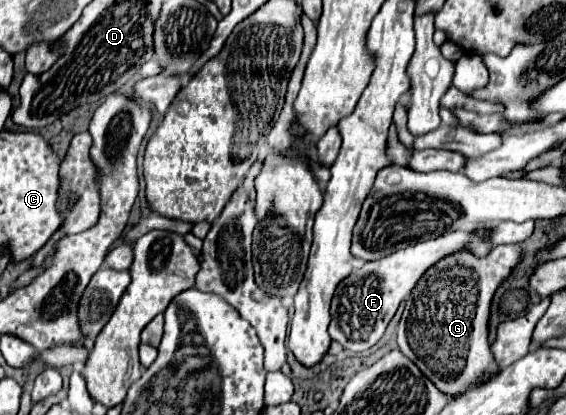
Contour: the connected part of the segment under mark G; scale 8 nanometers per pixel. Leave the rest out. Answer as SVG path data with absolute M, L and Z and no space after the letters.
M519 245L493 247L485 259L477 259L469 255L469 251L457 251L457 255L449 255L429 267L417 281L417 287L413 287L397 327L397 343L401 353L405 353L441 393L449 397L463 395L467 389L491 381L501 371L487 341L491 299L521 259L523 249Z

